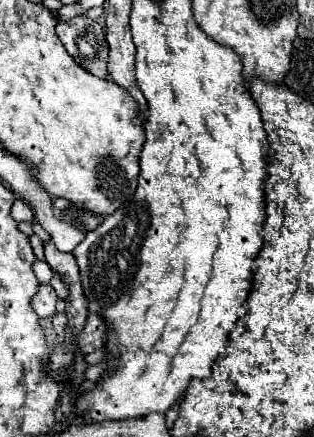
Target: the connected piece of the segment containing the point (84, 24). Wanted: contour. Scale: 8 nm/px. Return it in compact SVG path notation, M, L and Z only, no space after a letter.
M73 17L67 23L57 25L57 35L67 53L89 73L107 77L107 41L105 27L95 19Z

